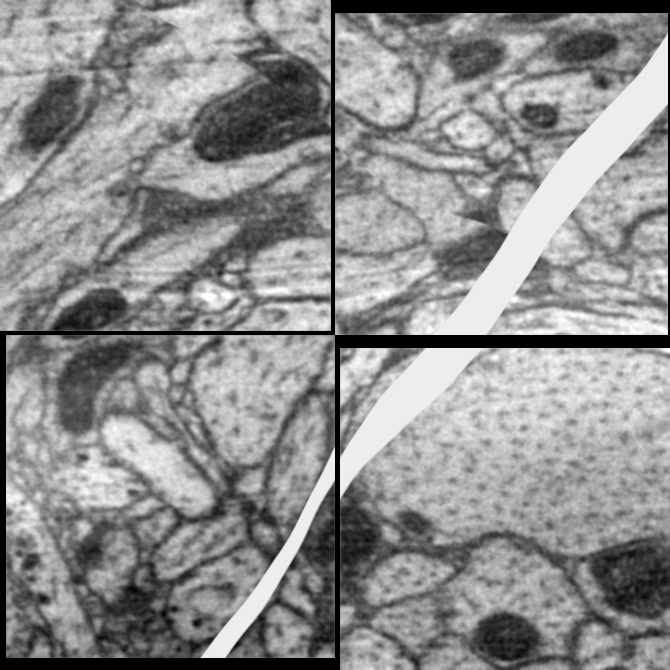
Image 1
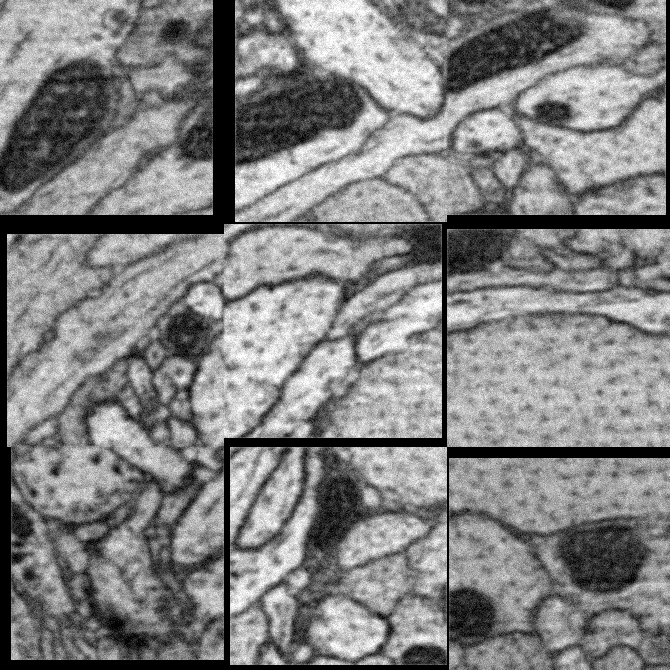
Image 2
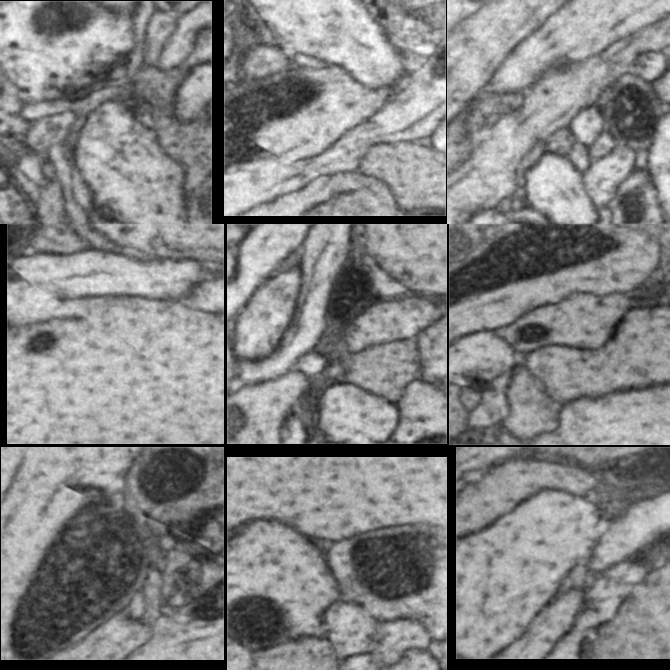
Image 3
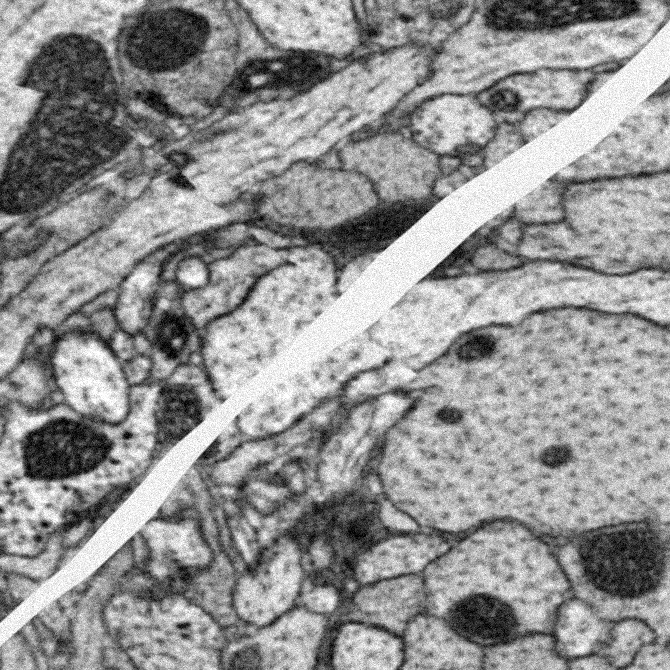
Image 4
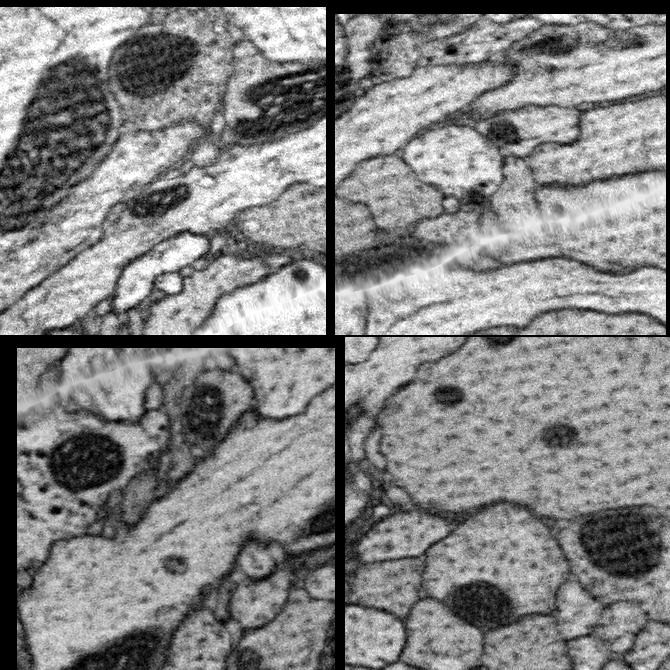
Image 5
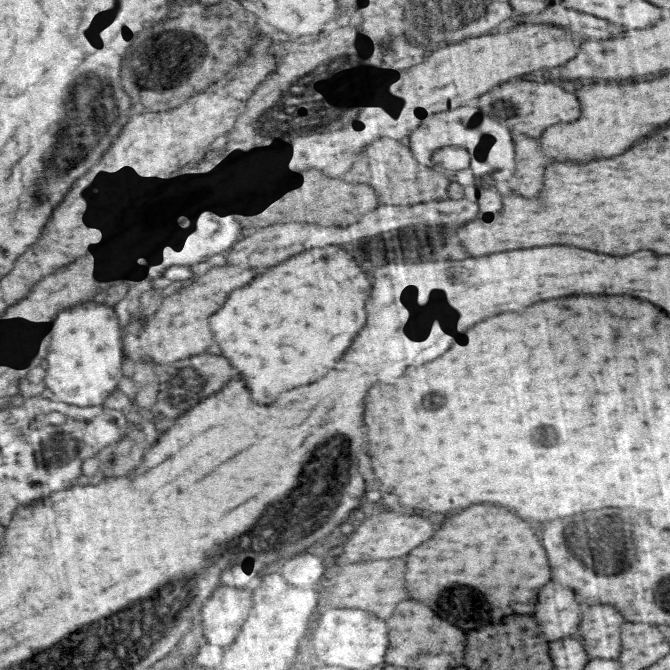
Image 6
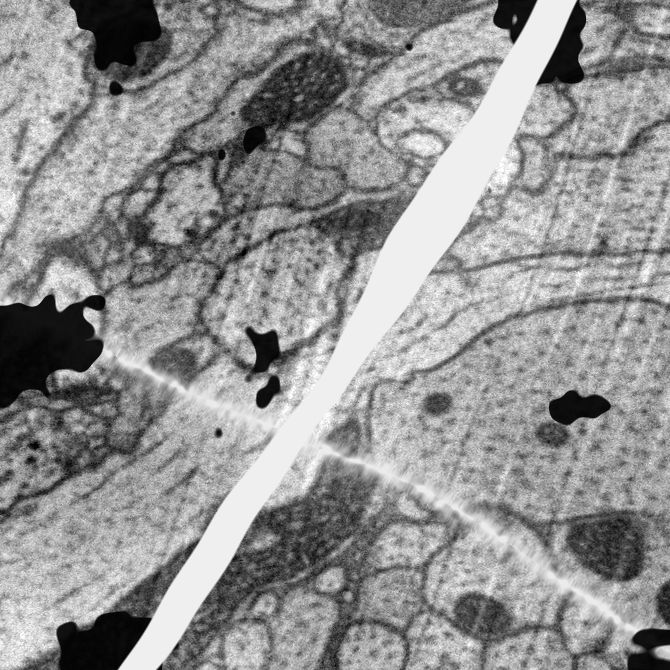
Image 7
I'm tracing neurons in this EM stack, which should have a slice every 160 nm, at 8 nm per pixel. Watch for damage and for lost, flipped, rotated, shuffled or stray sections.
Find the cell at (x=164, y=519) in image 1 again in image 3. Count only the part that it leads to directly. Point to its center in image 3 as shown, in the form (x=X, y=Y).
(x=179, y=50)

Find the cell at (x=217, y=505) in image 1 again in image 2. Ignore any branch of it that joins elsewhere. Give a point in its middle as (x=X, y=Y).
(x=125, y=446)

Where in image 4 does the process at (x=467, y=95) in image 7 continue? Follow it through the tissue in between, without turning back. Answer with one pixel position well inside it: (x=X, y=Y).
(x=511, y=99)

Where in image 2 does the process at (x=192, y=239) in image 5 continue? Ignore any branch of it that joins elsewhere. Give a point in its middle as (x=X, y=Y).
(x=141, y=377)

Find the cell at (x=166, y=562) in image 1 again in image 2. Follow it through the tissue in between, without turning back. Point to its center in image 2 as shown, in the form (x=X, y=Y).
(x=218, y=517)

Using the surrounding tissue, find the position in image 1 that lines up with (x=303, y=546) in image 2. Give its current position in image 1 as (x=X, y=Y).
(x=324, y=552)

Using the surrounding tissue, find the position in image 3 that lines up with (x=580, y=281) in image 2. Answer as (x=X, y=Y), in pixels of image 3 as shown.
(x=130, y=266)

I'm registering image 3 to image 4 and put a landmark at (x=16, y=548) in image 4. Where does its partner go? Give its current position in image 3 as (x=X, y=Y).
(x=10, y=110)

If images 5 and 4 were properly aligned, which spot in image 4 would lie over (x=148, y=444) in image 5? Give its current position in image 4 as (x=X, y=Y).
(x=125, y=430)

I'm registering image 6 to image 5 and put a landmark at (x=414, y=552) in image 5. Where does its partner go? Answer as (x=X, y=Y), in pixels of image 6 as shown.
(x=395, y=553)

